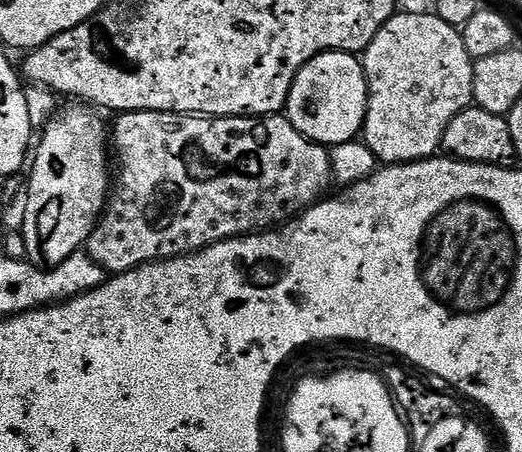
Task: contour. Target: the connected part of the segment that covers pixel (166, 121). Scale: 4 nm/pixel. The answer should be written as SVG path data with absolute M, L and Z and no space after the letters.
M121 113L114 118L115 121L115 153L119 156L119 174L114 174L113 188L110 190L109 196L105 202L105 208L95 226L91 231L90 237L87 238L85 246L86 252L95 260L108 274L124 273L130 269L136 269L138 265L148 265L151 261L158 261L169 257L183 257L186 253L195 253L198 249L203 249L206 245L212 245L217 241L226 241L228 237L246 237L248 233L257 233L266 231L272 227L278 226L280 223L286 223L292 217L308 209L314 205L316 201L324 196L323 193L327 189L327 184L332 184L333 178L331 173L331 155L324 146L318 145L317 142L311 141L305 135L301 135L301 131L297 131L293 127L293 123L287 120L283 115L264 115L262 117L200 117L189 113Z

